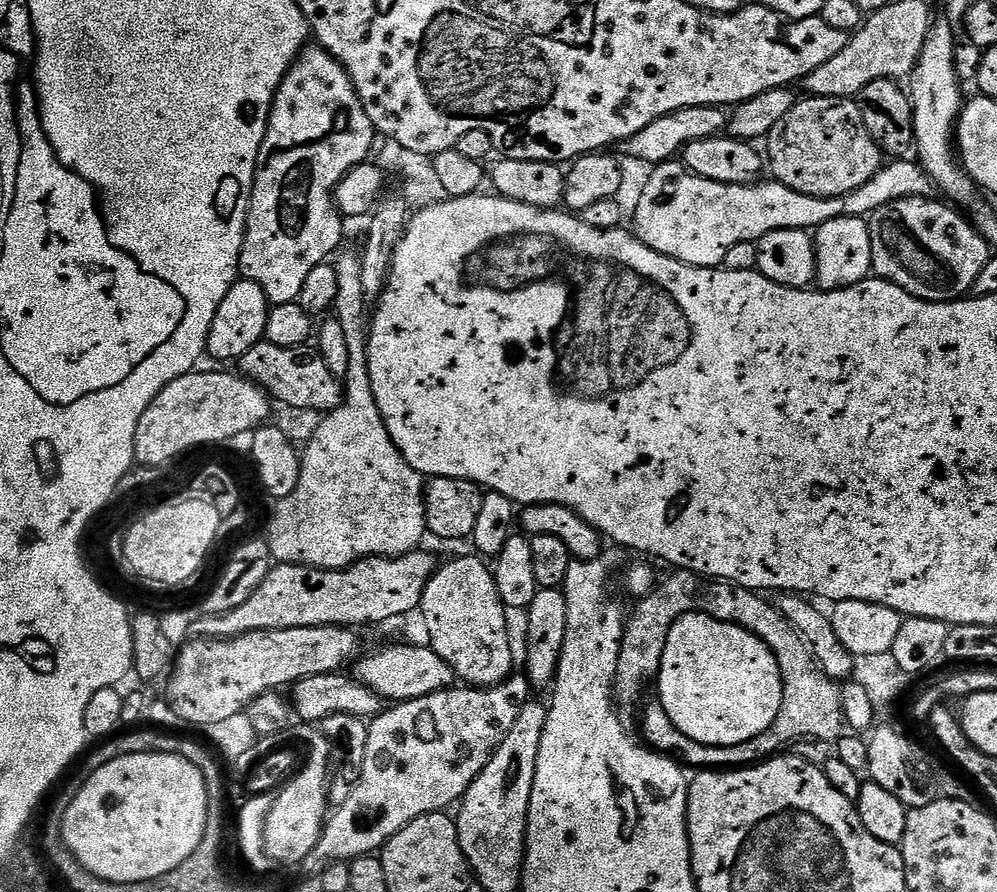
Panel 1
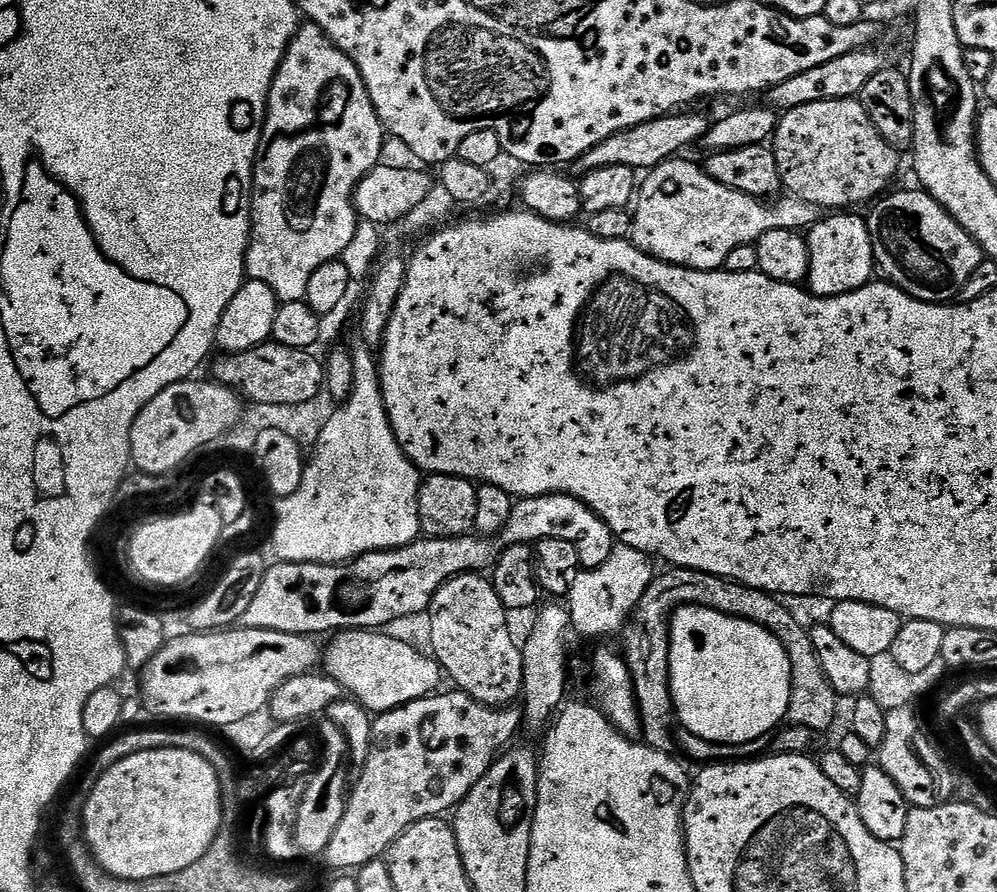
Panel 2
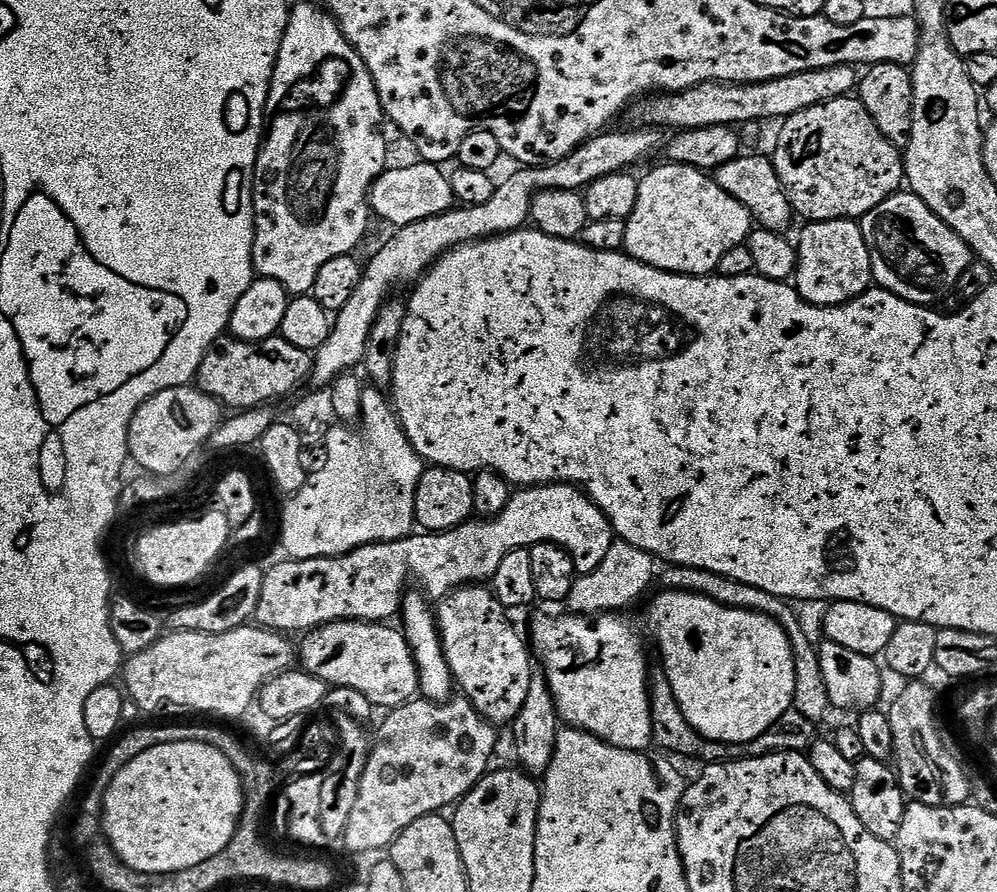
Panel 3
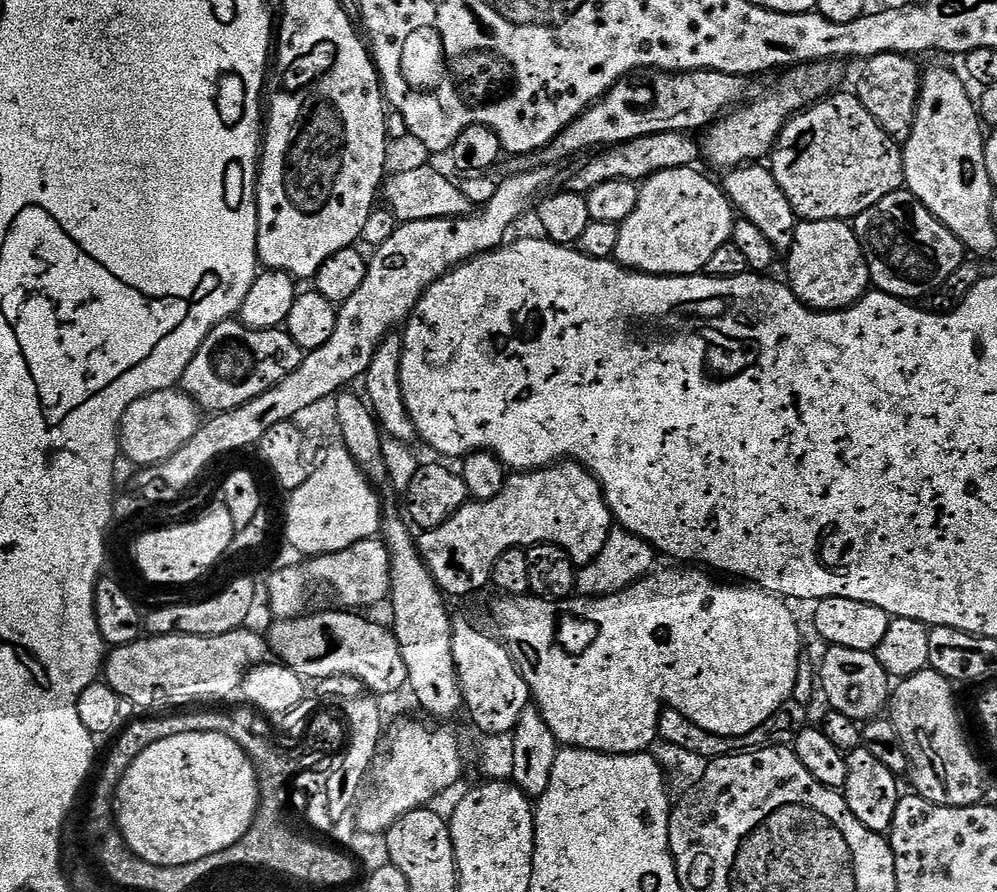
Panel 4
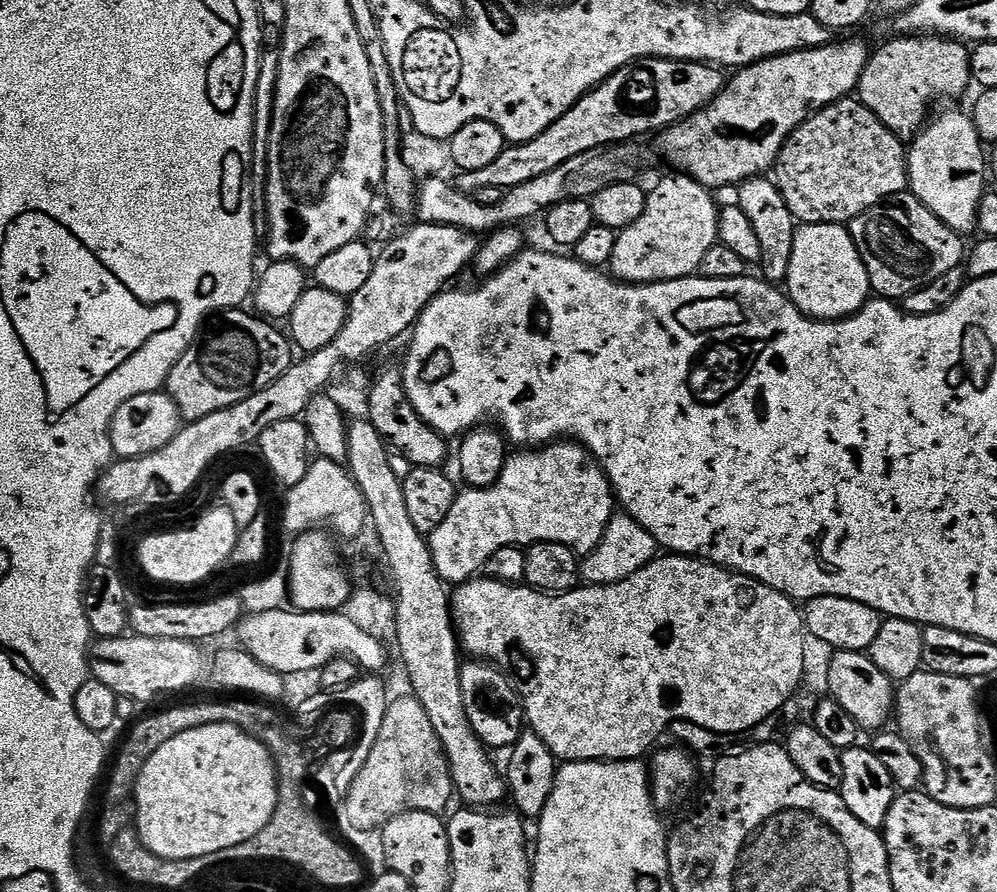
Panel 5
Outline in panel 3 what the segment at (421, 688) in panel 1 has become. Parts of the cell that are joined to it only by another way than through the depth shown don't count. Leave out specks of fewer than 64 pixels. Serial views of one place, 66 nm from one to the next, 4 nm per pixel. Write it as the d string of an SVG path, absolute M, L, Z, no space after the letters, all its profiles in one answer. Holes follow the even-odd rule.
M339 620L313 629L301 640L301 669L333 687L358 691L373 707L391 710L407 704L419 693L417 666L401 629L375 621Z

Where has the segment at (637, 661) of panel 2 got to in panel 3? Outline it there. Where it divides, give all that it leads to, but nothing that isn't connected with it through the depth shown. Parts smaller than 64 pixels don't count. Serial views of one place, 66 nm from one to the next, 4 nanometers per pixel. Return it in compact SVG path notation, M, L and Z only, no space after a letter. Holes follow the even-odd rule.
M671 565L661 571L665 589L677 591L696 591L722 605L730 605L732 608L746 608L752 611L758 611L779 621L783 626L784 632L791 642L791 650L794 654L794 698L792 703L795 710L782 714L774 722L774 726L760 735L757 739L742 745L718 743L715 740L708 740L698 734L693 727L686 722L685 715L681 708L676 704L673 688L668 682L667 676L662 672L650 680L649 700L651 702L651 732L652 741L655 747L660 747L670 753L669 755L682 756L684 758L694 758L702 760L704 764L724 763L728 760L739 760L743 757L766 756L770 752L802 752L807 753L812 744L818 739L816 728L808 720L820 720L827 712L830 712L828 702L828 691L826 682L822 678L822 666L820 665L820 653L817 645L812 642L805 630L802 628L793 608L787 601L779 596L774 596L768 591L758 590L757 587L746 583L740 583L734 579L728 579L724 575L714 574L712 571L698 570L692 567L682 567L680 565Z

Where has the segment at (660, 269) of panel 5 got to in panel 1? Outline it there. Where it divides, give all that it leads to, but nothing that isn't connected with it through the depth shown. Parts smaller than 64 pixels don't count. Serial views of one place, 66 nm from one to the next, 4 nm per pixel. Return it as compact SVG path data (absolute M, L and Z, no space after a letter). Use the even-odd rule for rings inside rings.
M896 158L889 164L892 164L889 168L888 165L881 167L880 172L874 174L870 182L866 182L866 186L858 186L858 190L846 194L843 198L831 196L828 200L821 196L807 196L801 192L795 192L779 182L723 184L695 176L680 162L661 164L653 171L656 173L649 178L648 185L645 186L644 193L641 194L640 201L636 204L634 235L643 244L650 246L650 250L658 254L666 254L683 264L689 264L695 268L718 268L723 265L730 249L738 246L738 242L750 242L751 240L758 242L774 230L790 230L791 228L815 230L823 223L842 215L868 218L873 212L877 212L879 208L890 202L898 202L902 198L931 197L937 191L930 174L926 174L924 167L915 159Z

